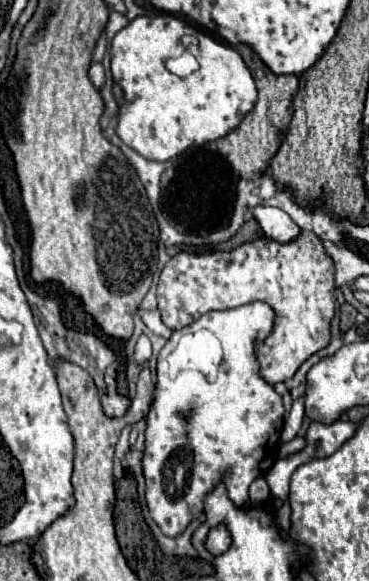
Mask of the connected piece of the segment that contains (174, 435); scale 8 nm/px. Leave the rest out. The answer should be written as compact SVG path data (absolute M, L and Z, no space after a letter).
M255 301L255 303L247 303L235 309L227 309L227 311L211 311L207 315L203 315L201 319L197 319L195 323L191 323L189 327L181 329L181 331L173 331L173 335L169 337L167 345L161 349L159 357L157 357L157 387L155 387L155 399L153 405L147 413L147 429L145 429L145 457L143 457L143 473L147 479L147 505L151 511L151 517L155 519L155 523L161 527L163 533L167 535L179 535L185 525L197 517L203 511L203 497L207 495L209 489L215 487L215 483L219 479L225 479L227 489L229 489L229 499L237 505L245 505L249 503L249 485L255 477L263 475L275 461L277 461L277 449L279 449L279 433L283 427L283 415L285 415L285 407L281 395L275 391L275 387L271 383L267 383L261 377L261 367L259 361L255 357L255 343L263 341L265 337L271 335L273 325L275 325L277 313L271 305L263 303L263 301Z

